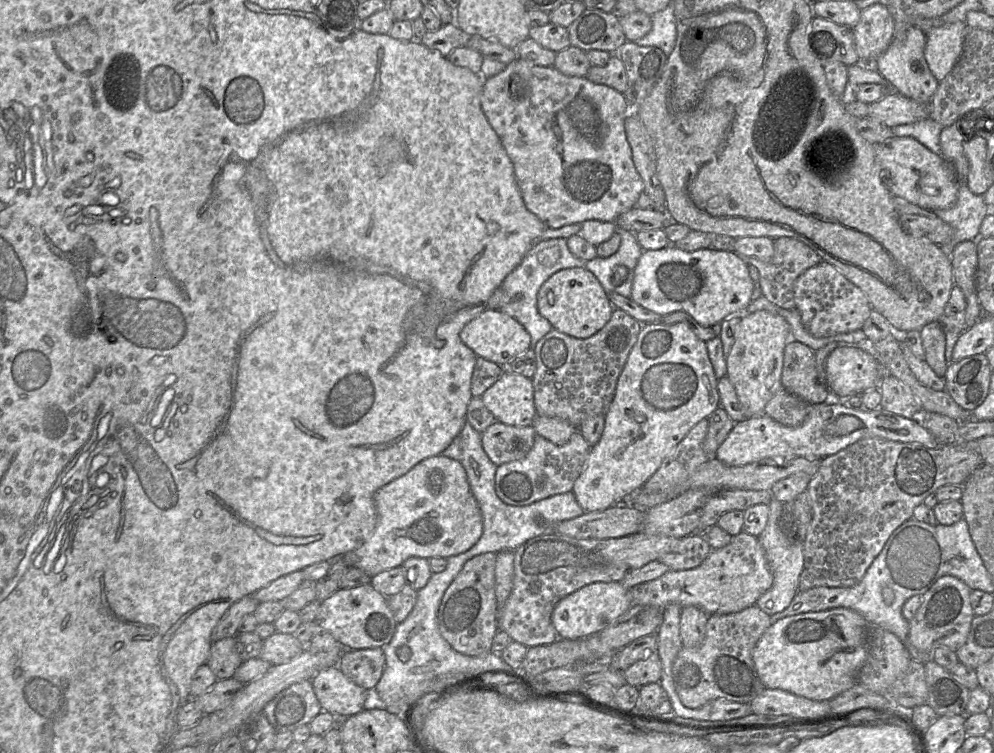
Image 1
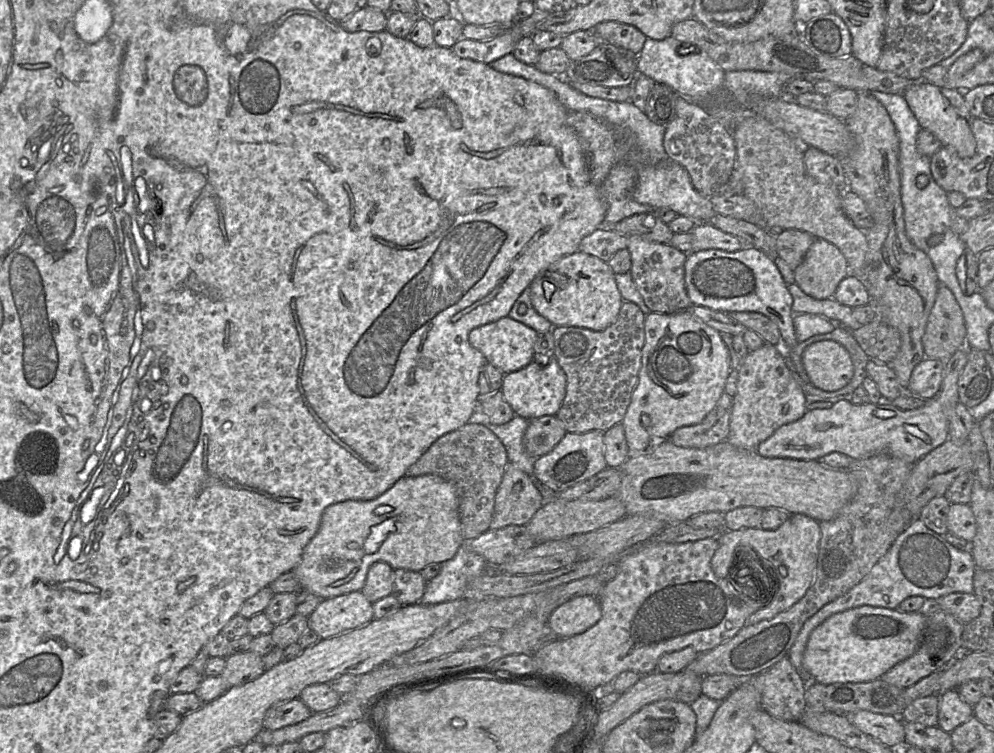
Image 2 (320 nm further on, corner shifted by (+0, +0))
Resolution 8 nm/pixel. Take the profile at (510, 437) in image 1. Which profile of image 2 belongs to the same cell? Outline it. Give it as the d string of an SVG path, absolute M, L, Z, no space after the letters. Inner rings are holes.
M545 415L529 420L523 437L526 452L538 458L550 452L567 433L556 415Z

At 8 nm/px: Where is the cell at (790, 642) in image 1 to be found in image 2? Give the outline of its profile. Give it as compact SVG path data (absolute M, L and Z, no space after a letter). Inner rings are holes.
M866 605L834 614L811 632L803 655L803 666L812 681L821 684L864 683L879 679L896 664L915 653L925 625L923 612L905 613L898 609Z

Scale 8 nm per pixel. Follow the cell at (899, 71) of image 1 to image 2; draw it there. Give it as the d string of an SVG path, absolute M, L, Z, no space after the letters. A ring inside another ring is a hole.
M921 80L909 87L903 97L921 128L933 133L942 146L954 148L961 158L969 158L975 154L976 140L970 126L972 116L965 103L963 91L938 87Z

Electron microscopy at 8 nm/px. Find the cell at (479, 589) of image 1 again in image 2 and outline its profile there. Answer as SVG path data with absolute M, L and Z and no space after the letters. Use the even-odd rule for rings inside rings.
M508 461L496 492L489 529L526 525L544 502L530 477Z

